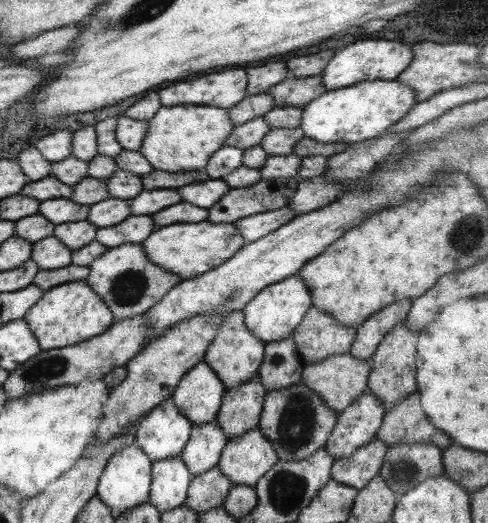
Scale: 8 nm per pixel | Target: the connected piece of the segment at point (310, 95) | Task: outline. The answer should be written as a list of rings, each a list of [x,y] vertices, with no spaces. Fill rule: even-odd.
[[[321,74],[290,80],[284,78],[266,90],[270,98],[274,100],[274,106],[298,106],[301,108],[324,91],[326,88],[322,86]]]

